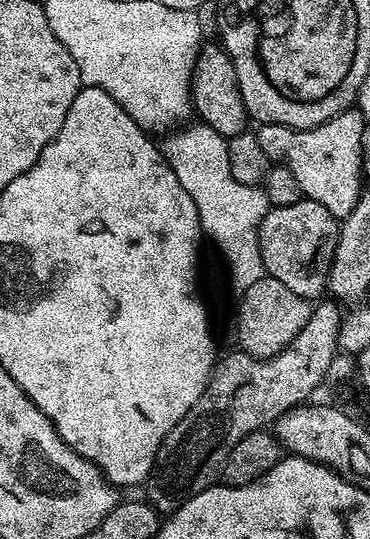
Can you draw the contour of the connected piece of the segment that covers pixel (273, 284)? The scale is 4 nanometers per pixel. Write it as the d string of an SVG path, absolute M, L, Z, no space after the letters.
M268 276L255 280L251 288L240 291L241 303L237 306L237 342L244 353L252 358L270 358L299 336L303 324L313 315L310 299L295 296L287 284L279 284Z

